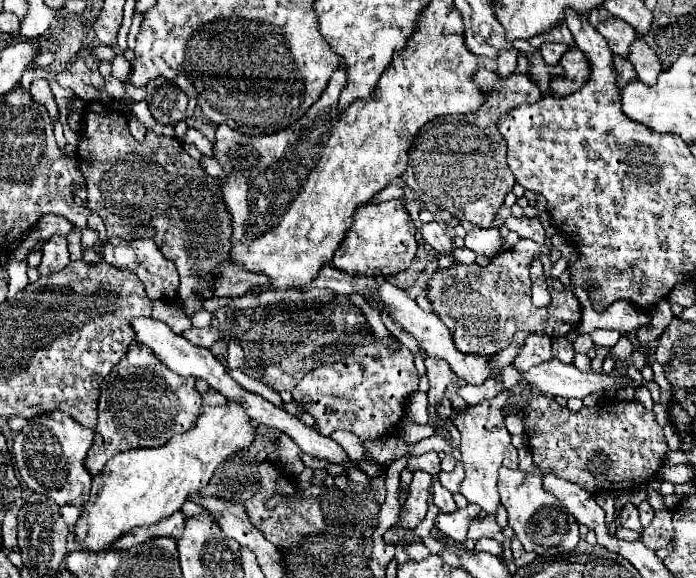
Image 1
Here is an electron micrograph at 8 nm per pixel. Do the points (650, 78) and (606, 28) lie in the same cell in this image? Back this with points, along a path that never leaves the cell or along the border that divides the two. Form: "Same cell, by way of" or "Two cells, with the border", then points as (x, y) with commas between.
Two cells, with the border (628, 59), (631, 44), (638, 37)

